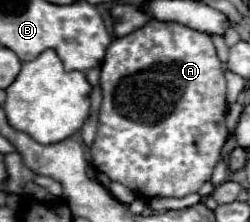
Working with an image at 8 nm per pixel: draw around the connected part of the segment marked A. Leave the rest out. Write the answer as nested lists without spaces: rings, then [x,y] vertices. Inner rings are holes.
[[[150,19],[144,27],[112,41],[102,63],[100,87],[102,105],[98,113],[98,131],[90,149],[92,163],[98,171],[146,199],[186,197],[196,193],[202,183],[212,177],[220,159],[220,149],[228,139],[228,129],[224,125],[228,103],[222,63],[210,35],[178,23]]]

